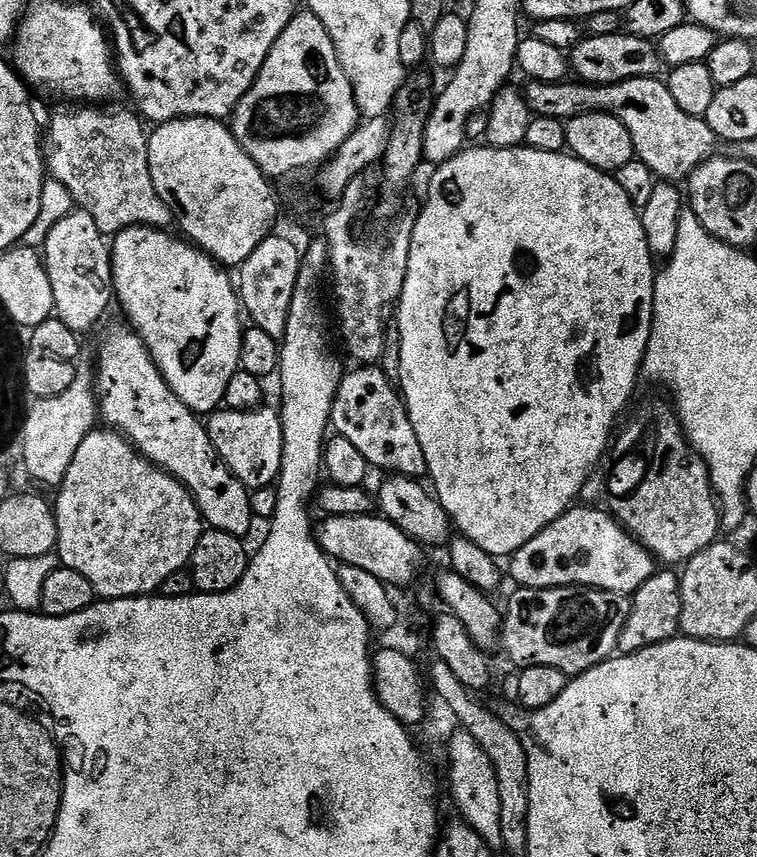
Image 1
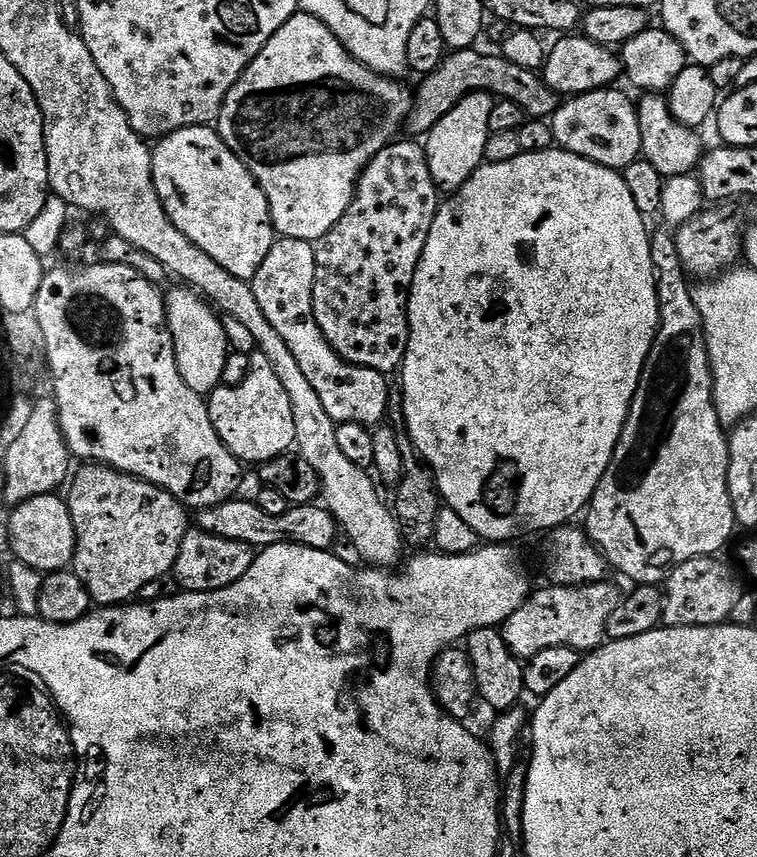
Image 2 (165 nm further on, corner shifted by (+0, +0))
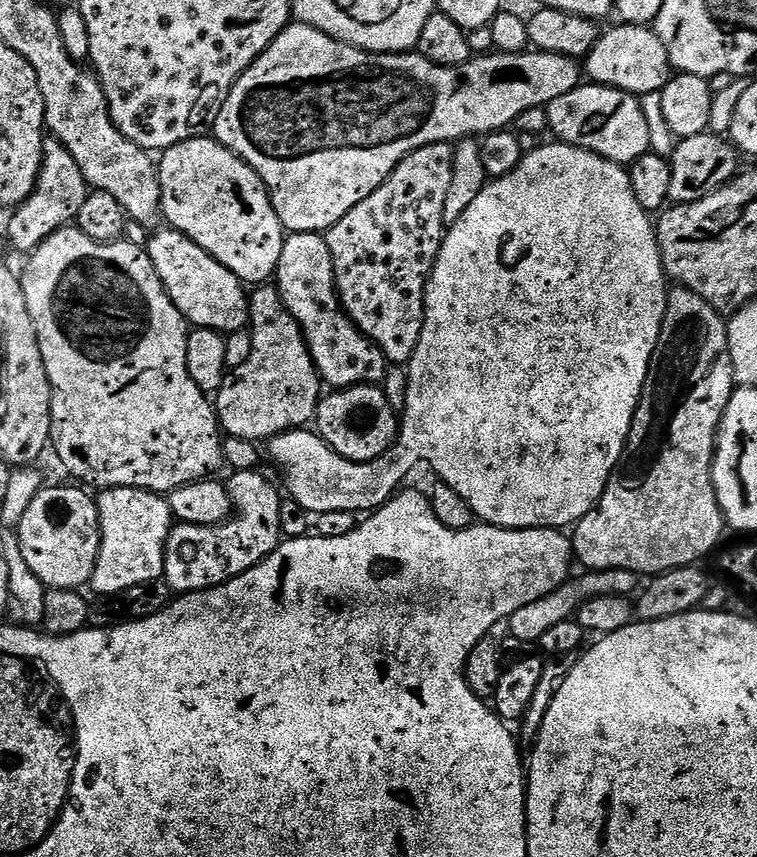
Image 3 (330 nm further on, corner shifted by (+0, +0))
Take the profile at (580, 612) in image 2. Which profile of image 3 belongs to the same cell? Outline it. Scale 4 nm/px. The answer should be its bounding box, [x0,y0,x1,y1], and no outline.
[506,568,638,642]

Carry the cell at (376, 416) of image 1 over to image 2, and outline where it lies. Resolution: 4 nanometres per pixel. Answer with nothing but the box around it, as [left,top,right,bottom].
[251,239,389,426]

